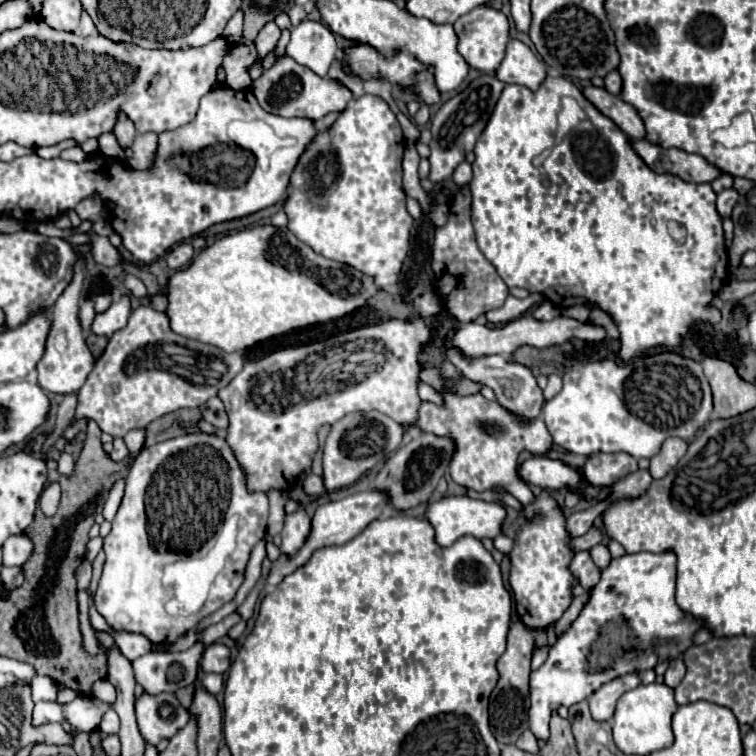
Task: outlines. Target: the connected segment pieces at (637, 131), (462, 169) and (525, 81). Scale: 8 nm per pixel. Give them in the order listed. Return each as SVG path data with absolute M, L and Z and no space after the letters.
M585 87L583 95L611 121L615 121L619 125L619 129L631 137L631 139L645 139L645 125L643 119L639 115L639 111L635 107L631 107L629 103L625 103L621 97L607 93L605 89L599 87Z
M463 161L457 169L455 169L455 173L453 173L453 181L459 185L459 187L463 187L463 185L467 185L469 181L471 181L471 177L473 177L473 171L471 171L471 165L467 163L467 161Z
M511 39L505 59L495 71L495 75L507 85L523 85L535 91L545 81L547 67L535 57L535 53L527 45L517 39Z

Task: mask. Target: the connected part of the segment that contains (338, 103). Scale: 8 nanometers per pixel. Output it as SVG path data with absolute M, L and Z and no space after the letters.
M291 57L275 61L257 81L253 81L253 93L259 105L269 113L281 117L307 117L307 119L319 119L331 111L343 111L347 103L353 99L351 91L345 85L329 77L315 75L311 69L299 65Z

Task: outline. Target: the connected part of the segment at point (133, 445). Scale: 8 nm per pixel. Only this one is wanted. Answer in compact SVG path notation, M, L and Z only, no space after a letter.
M137 427L137 429L131 429L127 435L125 435L125 443L127 443L127 447L129 447L129 451L131 451L131 461L129 461L129 465L127 467L131 467L133 465L133 461L135 461L135 457L139 455L139 451L143 449L143 443L145 443L145 427Z

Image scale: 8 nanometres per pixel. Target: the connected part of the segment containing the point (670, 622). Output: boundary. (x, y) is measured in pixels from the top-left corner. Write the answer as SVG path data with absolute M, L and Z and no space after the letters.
M643 551L613 559L611 565L601 571L601 581L593 587L591 599L577 621L551 647L547 661L531 673L528 723L537 739L549 739L549 717L559 705L571 707L587 699L603 683L625 673L653 669L659 661L659 651L663 661L673 659L677 653L691 647L691 637L701 629L701 621L685 615L675 603L675 561L673 555L653 555Z

